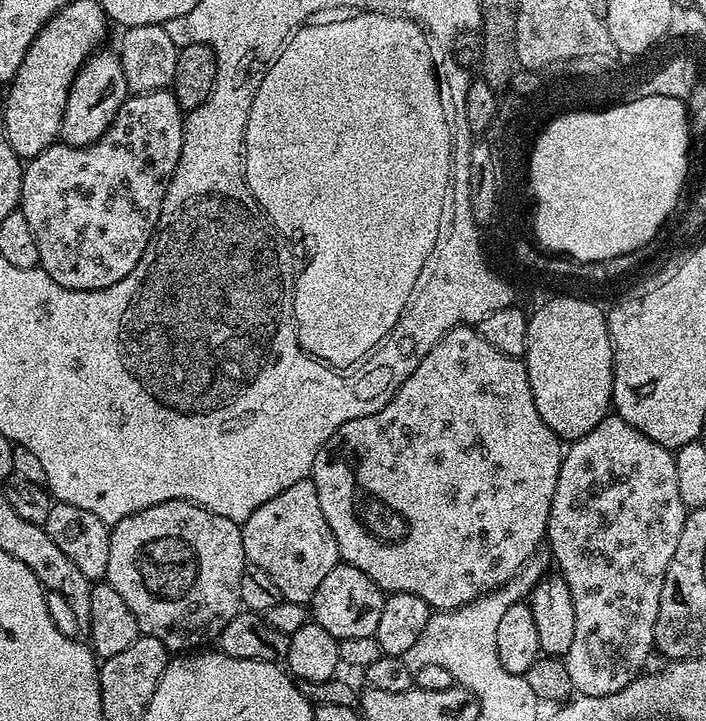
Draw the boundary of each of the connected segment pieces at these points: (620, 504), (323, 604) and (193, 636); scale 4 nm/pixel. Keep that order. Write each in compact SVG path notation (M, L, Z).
M609 414L604 417L590 434L571 441L563 453L558 470L558 486L554 486L554 498L550 502L550 518L546 533L547 547L552 547L552 556L560 563L559 575L564 577L566 586L570 586L570 598L574 602L574 642L570 642L570 650L562 657L566 670L570 673L573 689L582 696L609 696L622 690L637 676L645 671L644 663L648 655L654 652L654 622L658 622L658 606L662 598L662 582L666 578L666 570L670 566L670 558L674 558L674 550L678 547L678 538L682 538L682 526L686 509L682 502L682 494L678 494L678 470L673 449L664 448L658 442L646 438L630 422L622 417Z
M341 562L334 570L330 570L330 574L326 574L318 590L314 590L310 616L314 623L322 626L322 630L326 630L335 640L375 636L378 622L382 622L385 595L374 581L362 574L362 570Z
M171 500L162 502L158 506L150 506L146 510L138 510L138 514L130 514L122 518L122 522L111 525L110 528L110 566L106 582L118 590L122 598L126 598L126 606L130 606L130 611L140 627L141 636L153 636L158 638L168 647L169 653L184 654L189 650L199 649L207 640L215 641L219 637L220 631L235 618L242 605L238 594L238 582L242 582L242 570L245 566L244 551L242 550L242 534L240 524L230 518L222 518L222 514L214 514L202 506L192 504L189 500Z

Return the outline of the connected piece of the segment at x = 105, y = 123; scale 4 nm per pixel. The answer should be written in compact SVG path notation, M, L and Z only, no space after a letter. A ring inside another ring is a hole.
M97 50L89 56L68 91L66 114L62 114L59 139L75 148L96 144L98 138L102 138L102 134L106 134L106 130L114 122L122 102L130 95L126 70L122 70L119 55L115 51L104 51Z

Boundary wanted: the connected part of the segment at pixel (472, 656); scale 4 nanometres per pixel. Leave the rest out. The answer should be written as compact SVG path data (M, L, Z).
M533 558L516 573L514 579L507 580L501 588L487 592L461 608L449 612L433 611L430 622L426 622L426 630L422 630L422 635L418 637L418 642L414 642L410 650L406 650L403 657L406 666L410 666L413 674L422 670L422 666L442 666L450 673L453 682L477 697L481 695L480 688L485 688L488 692L498 691L502 679L498 650L494 642L498 618L502 618L502 614L506 614L510 606L521 603L545 572L540 558Z

